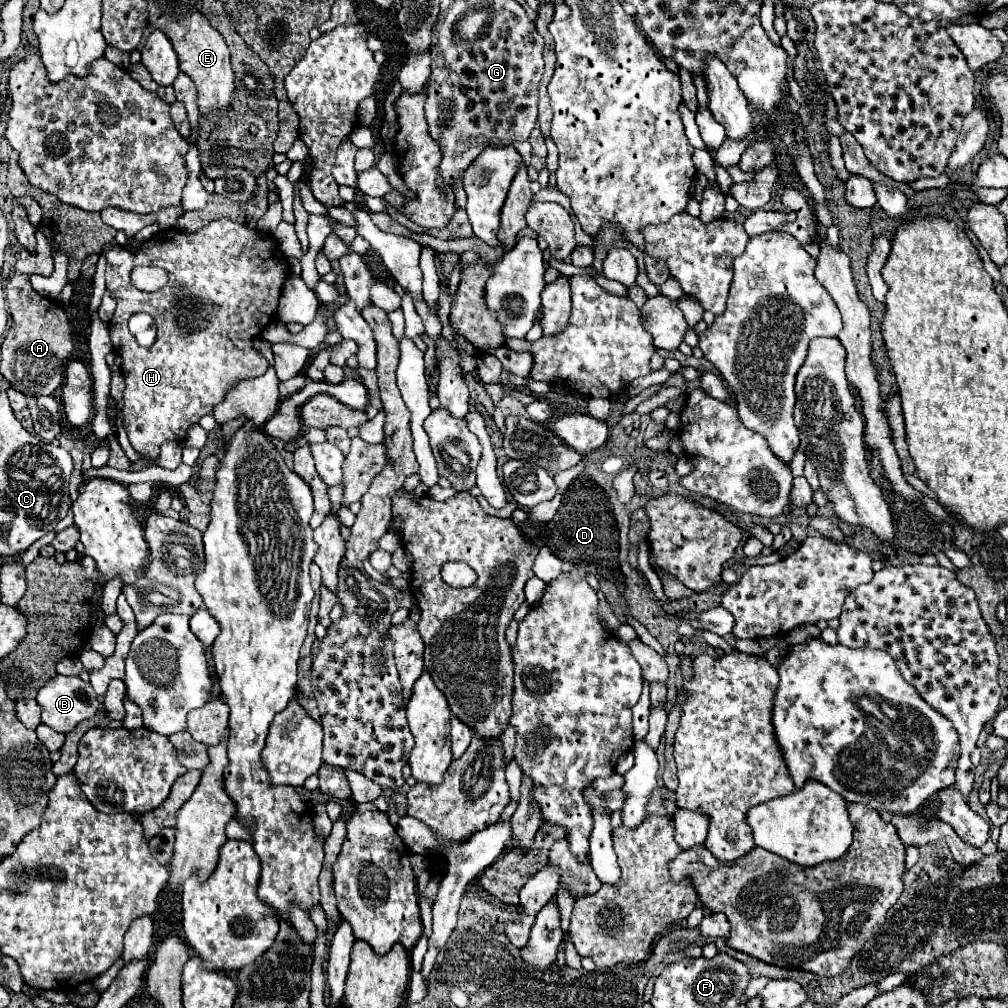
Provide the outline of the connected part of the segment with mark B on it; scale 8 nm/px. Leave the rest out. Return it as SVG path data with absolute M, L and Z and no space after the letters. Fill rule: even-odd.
M60 674L50 678L38 690L36 702L42 706L42 722L60 734L68 734L72 728L76 728L76 724L92 718L96 714L96 710L100 708L98 696L90 682L82 680L80 676L60 676Z

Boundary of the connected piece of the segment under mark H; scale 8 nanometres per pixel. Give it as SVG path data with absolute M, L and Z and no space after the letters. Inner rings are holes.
M220 218L198 232L162 230L146 240L140 250L128 252L114 244L106 248L106 288L116 300L116 312L110 326L110 338L114 350L122 356L122 376L126 380L124 390L124 420L126 434L134 450L150 460L156 460L160 446L166 440L182 444L186 430L200 422L202 416L212 414L212 408L224 398L224 392L242 378L256 378L268 370L266 358L254 350L252 342L260 336L268 322L276 316L278 298L282 284L288 278L288 260L278 248L278 242L264 232L252 230L230 218ZM134 266L162 266L168 272L170 286L156 292L142 292L130 282ZM134 312L148 312L156 322L156 342L148 348L138 346L134 336L128 332L128 318Z

